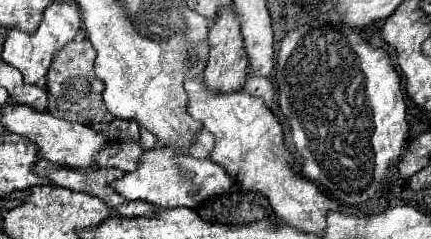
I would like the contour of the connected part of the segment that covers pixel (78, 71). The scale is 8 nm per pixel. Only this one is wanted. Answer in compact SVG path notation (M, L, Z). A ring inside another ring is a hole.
M72 40L64 48L54 54L54 62L48 70L48 84L46 88L50 90L50 96L54 96L54 106L50 106L50 114L62 118L62 120L72 120L72 122L82 122L110 138L110 142L138 142L138 122L134 120L124 120L112 116L102 100L102 80L96 78L94 70L94 58L96 52L92 44L82 44L78 40Z

